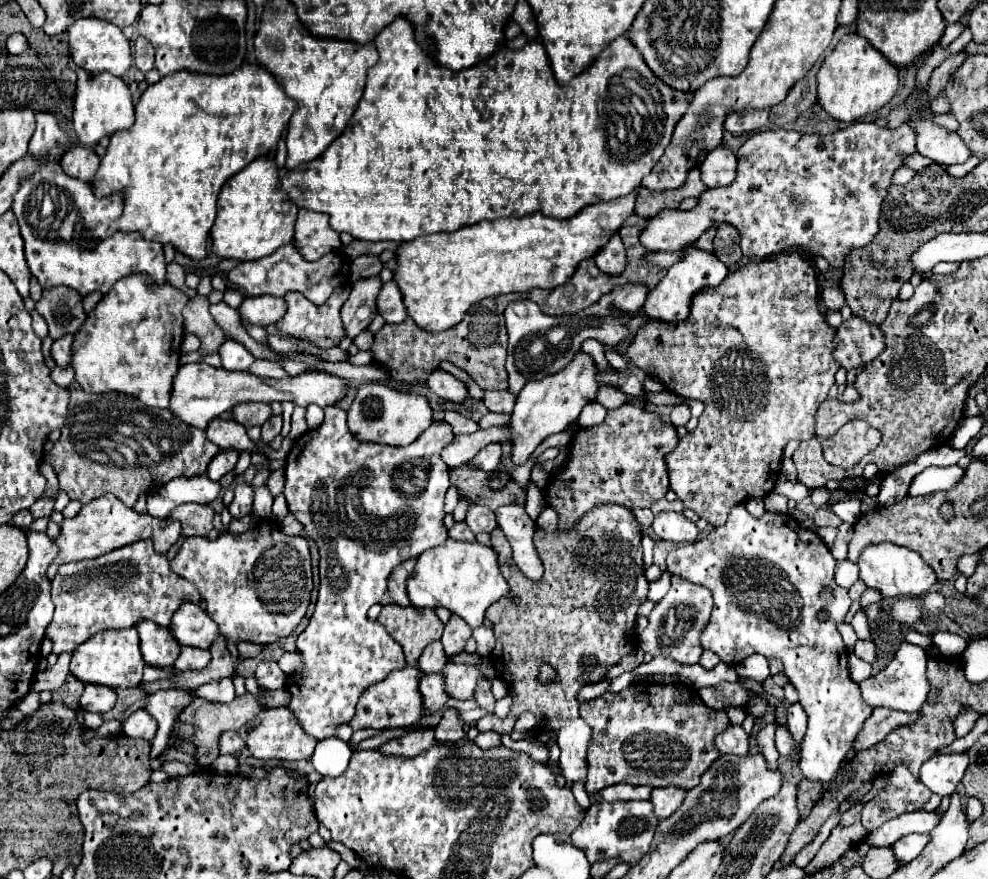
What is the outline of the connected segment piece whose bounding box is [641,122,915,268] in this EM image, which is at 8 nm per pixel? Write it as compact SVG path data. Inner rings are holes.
M855 122L853 126L829 136L801 134L795 130L765 130L755 132L739 148L737 178L725 188L709 188L701 194L693 210L663 210L651 218L641 234L641 244L649 250L683 250L699 240L709 228L719 228L723 222L737 228L743 256L761 260L791 248L813 250L815 256L829 260L833 268L843 268L847 256L855 248L867 246L879 232L881 204L891 186L893 172L903 166L907 156L915 154L915 132L907 124L899 128L883 128L873 122Z

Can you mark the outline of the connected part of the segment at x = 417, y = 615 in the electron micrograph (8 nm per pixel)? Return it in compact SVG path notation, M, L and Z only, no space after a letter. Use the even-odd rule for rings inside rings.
M397 604L383 606L377 618L389 636L403 648L409 666L417 664L423 648L443 634L443 624L435 612L415 612L411 606L399 608Z

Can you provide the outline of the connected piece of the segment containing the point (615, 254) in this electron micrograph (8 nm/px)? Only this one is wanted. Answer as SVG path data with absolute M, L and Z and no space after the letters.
M617 234L609 240L607 248L603 248L599 256L595 256L595 264L603 274L609 274L609 276L619 276L625 270L627 266L625 246Z

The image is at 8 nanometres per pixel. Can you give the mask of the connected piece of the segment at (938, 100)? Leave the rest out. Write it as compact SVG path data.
M941 92L941 94L937 94L933 100L931 100L931 110L935 112L935 114L947 114L947 112L951 112L951 104L949 104L949 100L947 100L947 96Z

